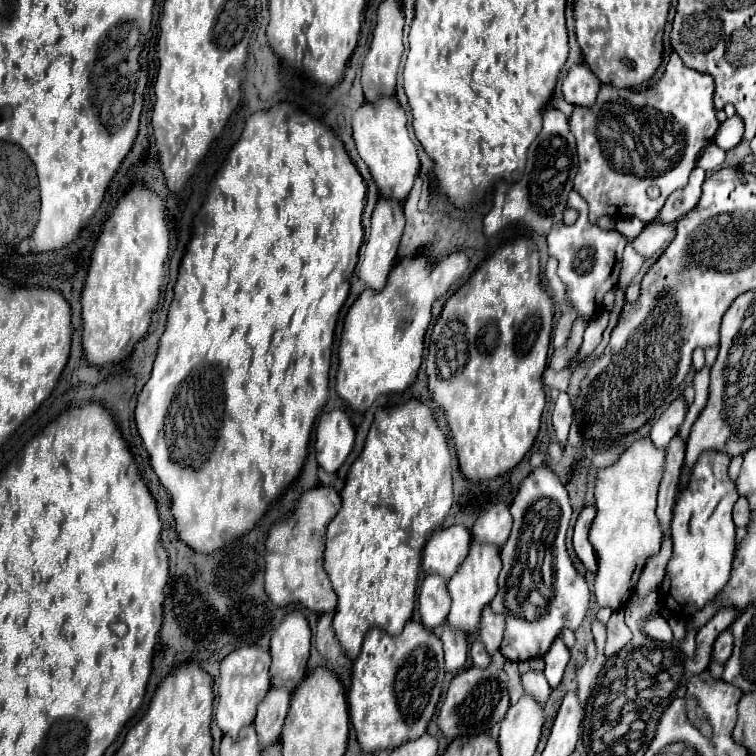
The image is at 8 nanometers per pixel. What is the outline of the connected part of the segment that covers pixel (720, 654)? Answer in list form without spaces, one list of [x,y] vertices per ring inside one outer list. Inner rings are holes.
[[[724,630],[724,632],[720,634],[720,638],[716,638],[716,642],[714,642],[712,660],[710,660],[710,662],[724,664],[724,662],[730,658],[730,654],[732,654],[732,646],[734,646],[732,632],[730,632],[730,630]]]

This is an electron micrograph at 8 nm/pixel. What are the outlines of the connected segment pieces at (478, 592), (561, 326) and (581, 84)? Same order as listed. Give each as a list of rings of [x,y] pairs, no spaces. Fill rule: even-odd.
[[[472,540],[466,560],[460,564],[456,574],[448,580],[448,592],[450,592],[450,598],[452,598],[452,608],[450,608],[450,614],[448,614],[450,626],[454,626],[462,632],[476,632],[478,630],[482,608],[486,604],[490,604],[494,594],[498,592],[496,580],[498,580],[498,574],[500,574],[500,566],[502,564],[500,564],[500,548],[498,546]]]
[[[554,258],[548,260],[548,266],[546,266],[546,278],[548,278],[548,286],[552,288],[552,294],[554,294],[554,302],[556,302],[556,330],[554,330],[554,338],[552,338],[552,344],[554,348],[562,348],[570,336],[570,330],[572,330],[572,324],[574,324],[574,318],[578,316],[574,306],[566,300],[566,290],[564,290],[564,284],[560,282],[558,274],[556,274],[556,262]]]
[[[586,64],[572,66],[562,82],[564,98],[574,106],[592,106],[598,90],[600,90],[600,80]]]

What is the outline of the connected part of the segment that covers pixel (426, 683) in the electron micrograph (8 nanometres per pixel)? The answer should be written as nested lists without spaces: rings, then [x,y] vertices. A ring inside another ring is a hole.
[[[410,620],[402,634],[388,636],[382,628],[370,628],[364,636],[362,650],[352,666],[352,686],[348,692],[350,722],[356,730],[358,744],[364,752],[380,752],[386,748],[396,748],[406,740],[414,740],[426,732],[426,726],[434,714],[434,708],[442,694],[444,680],[444,660],[442,660],[442,642],[420,622]]]

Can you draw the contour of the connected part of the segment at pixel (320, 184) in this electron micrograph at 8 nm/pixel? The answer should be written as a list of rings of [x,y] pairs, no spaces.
[[[280,102],[270,110],[252,114],[246,120],[238,142],[228,152],[226,162],[222,164],[208,188],[206,202],[194,216],[194,234],[180,262],[180,272],[174,286],[174,300],[168,308],[168,324],[160,338],[150,380],[138,394],[134,416],[138,434],[150,456],[150,464],[162,486],[172,496],[176,532],[182,542],[198,552],[214,552],[226,546],[226,542],[232,542],[232,538],[238,538],[244,532],[252,530],[252,526],[262,518],[272,500],[294,482],[304,464],[314,418],[328,398],[328,372],[334,326],[338,320],[338,312],[346,302],[350,278],[358,262],[358,250],[364,240],[362,212],[366,204],[366,184],[362,184],[362,180],[364,178],[350,160],[342,140],[324,122],[306,114],[304,110],[298,110],[290,102]]]

